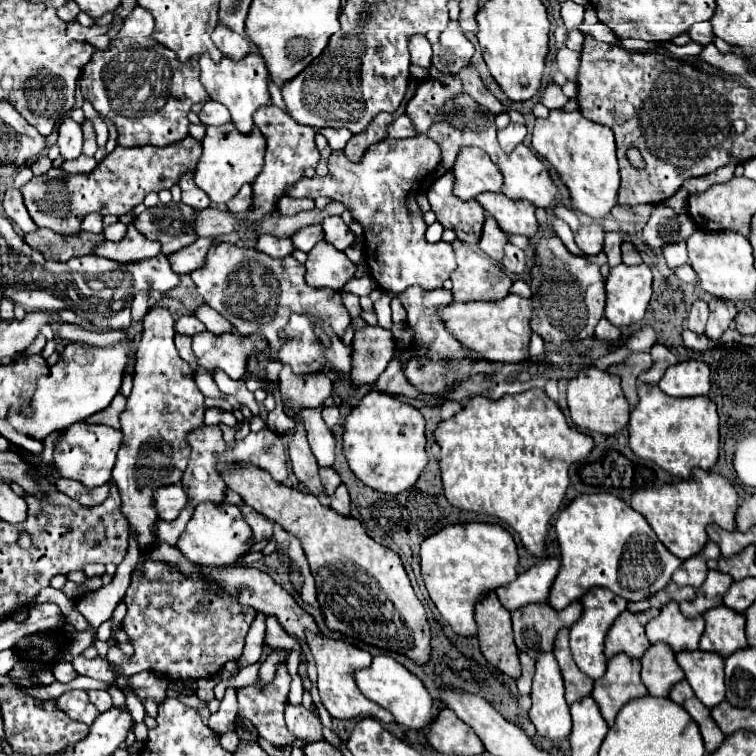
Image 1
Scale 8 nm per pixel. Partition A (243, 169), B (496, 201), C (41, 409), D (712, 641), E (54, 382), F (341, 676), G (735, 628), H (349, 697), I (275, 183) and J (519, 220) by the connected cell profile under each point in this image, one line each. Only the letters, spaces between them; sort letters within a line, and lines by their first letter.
A
B J
C E
D G
F H
I

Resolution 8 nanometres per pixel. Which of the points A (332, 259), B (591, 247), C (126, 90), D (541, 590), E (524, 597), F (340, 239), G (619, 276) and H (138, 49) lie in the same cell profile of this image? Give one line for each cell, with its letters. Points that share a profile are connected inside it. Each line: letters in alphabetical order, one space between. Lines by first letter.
A
B
C H
D E
F
G

